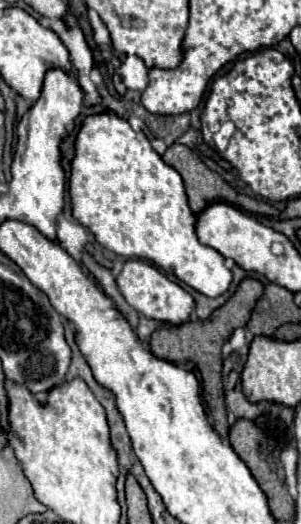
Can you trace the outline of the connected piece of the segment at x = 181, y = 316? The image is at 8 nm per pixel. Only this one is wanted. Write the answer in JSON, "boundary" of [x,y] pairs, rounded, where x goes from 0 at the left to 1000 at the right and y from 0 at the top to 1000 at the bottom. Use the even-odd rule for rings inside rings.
{"boundary":[[[419,496],[399,523],[385,527],[392,553],[419,569],[419,576],[472,595],[485,607],[512,607],[525,615],[565,615],[565,618],[605,618],[625,611],[631,595],[645,592],[638,565],[585,538],[571,538],[545,519],[532,519],[518,508],[478,496]]]}

